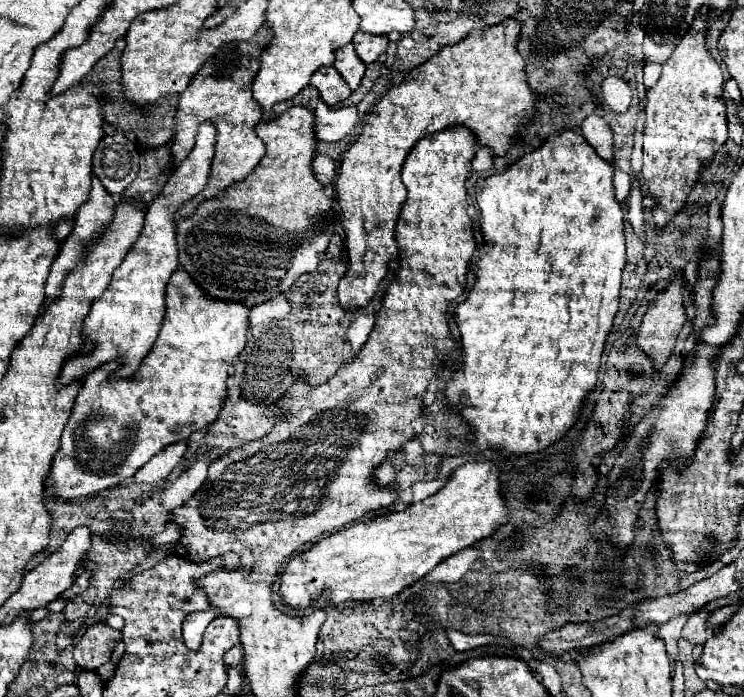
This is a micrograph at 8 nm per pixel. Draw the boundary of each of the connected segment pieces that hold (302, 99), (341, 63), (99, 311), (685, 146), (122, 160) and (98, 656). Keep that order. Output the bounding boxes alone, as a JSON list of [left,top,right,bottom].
[[273,85,319,113],[333,43,365,91],[57,123,215,385],[643,14,727,227],[93,133,139,195],[73,623,122,671]]

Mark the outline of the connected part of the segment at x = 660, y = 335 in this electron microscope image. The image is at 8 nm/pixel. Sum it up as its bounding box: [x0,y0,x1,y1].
[637,277,689,371]

